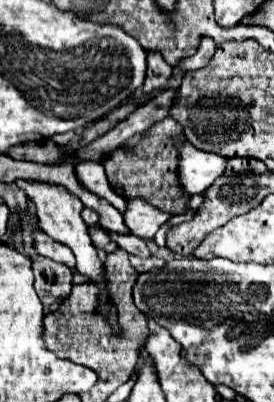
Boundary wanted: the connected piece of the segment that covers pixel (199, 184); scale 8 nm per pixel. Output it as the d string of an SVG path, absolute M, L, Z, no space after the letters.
M189 142L179 144L177 152L179 152L179 182L187 196L203 194L223 174L223 168L227 166L227 158L211 156L209 152L203 152Z

